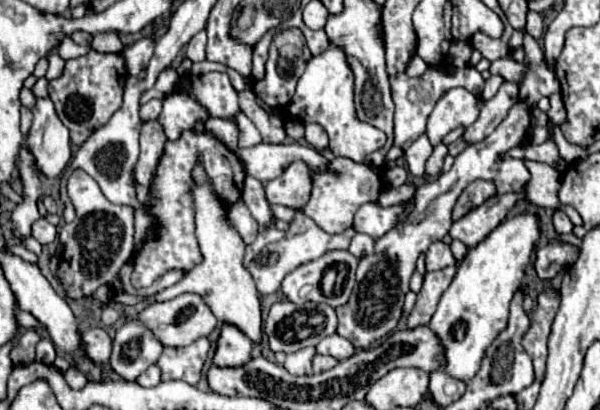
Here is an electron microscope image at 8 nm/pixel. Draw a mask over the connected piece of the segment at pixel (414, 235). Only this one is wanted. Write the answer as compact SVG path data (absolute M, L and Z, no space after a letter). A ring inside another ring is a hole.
M517 100L507 118L489 134L481 144L467 146L459 156L455 156L455 162L449 172L439 174L437 180L425 182L417 186L413 210L407 214L405 222L399 222L393 230L383 234L375 240L375 252L371 256L365 256L359 260L357 268L357 284L353 288L353 294L345 306L339 306L337 312L337 334L347 338L355 348L365 350L371 344L379 342L383 336L387 336L401 318L401 308L405 294L409 292L409 280L415 272L415 262L419 254L423 254L429 244L435 240L443 240L443 236L451 228L451 210L459 194L471 184L473 180L489 180L497 188L497 196L507 192L521 190L529 180L531 174L525 166L525 160L505 158L505 152L525 144L529 138L529 124L531 120L531 108L527 102Z

